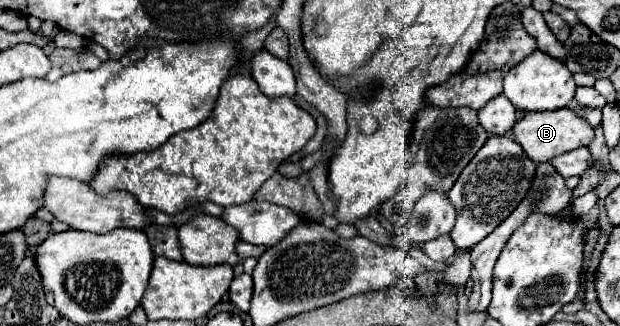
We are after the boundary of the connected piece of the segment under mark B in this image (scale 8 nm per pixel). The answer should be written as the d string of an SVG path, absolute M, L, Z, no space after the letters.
M555 109L555 113L525 113L523 119L515 123L513 133L527 157L531 157L535 163L551 161L551 157L563 155L577 147L587 147L595 137L593 127L571 109Z

